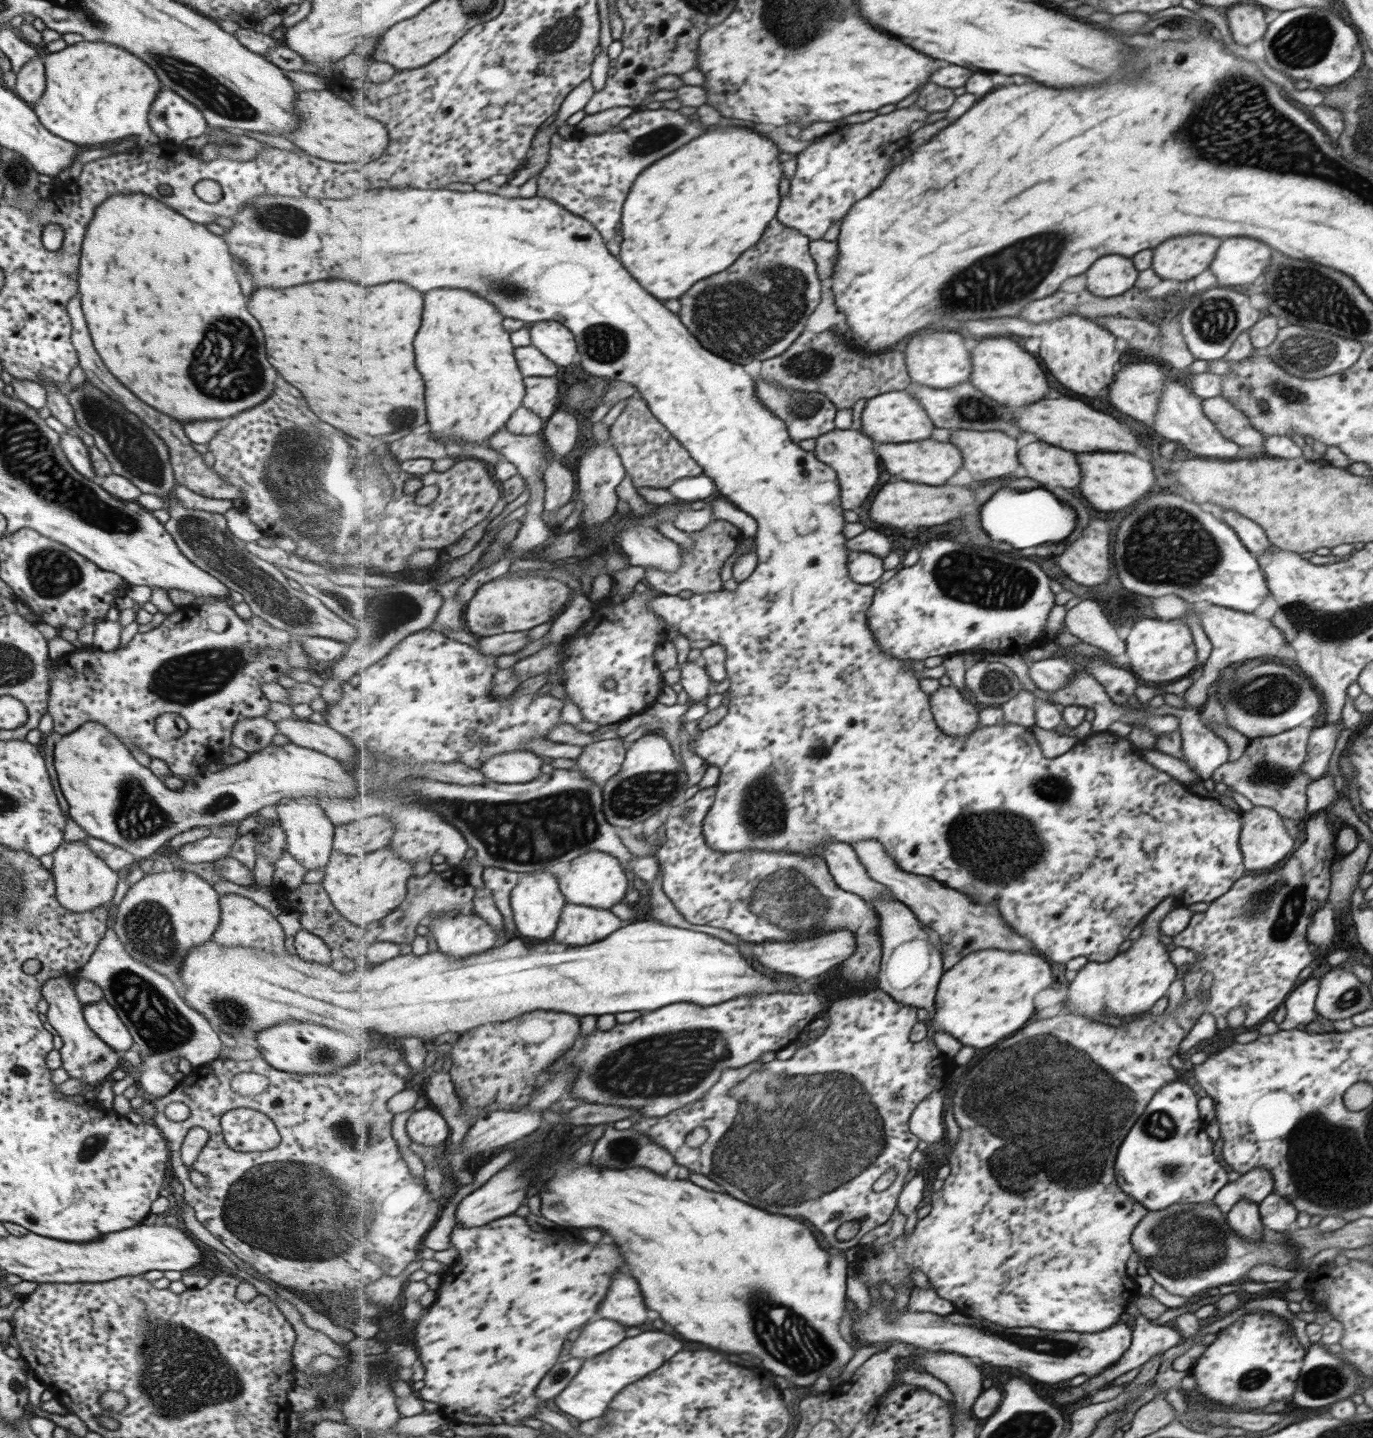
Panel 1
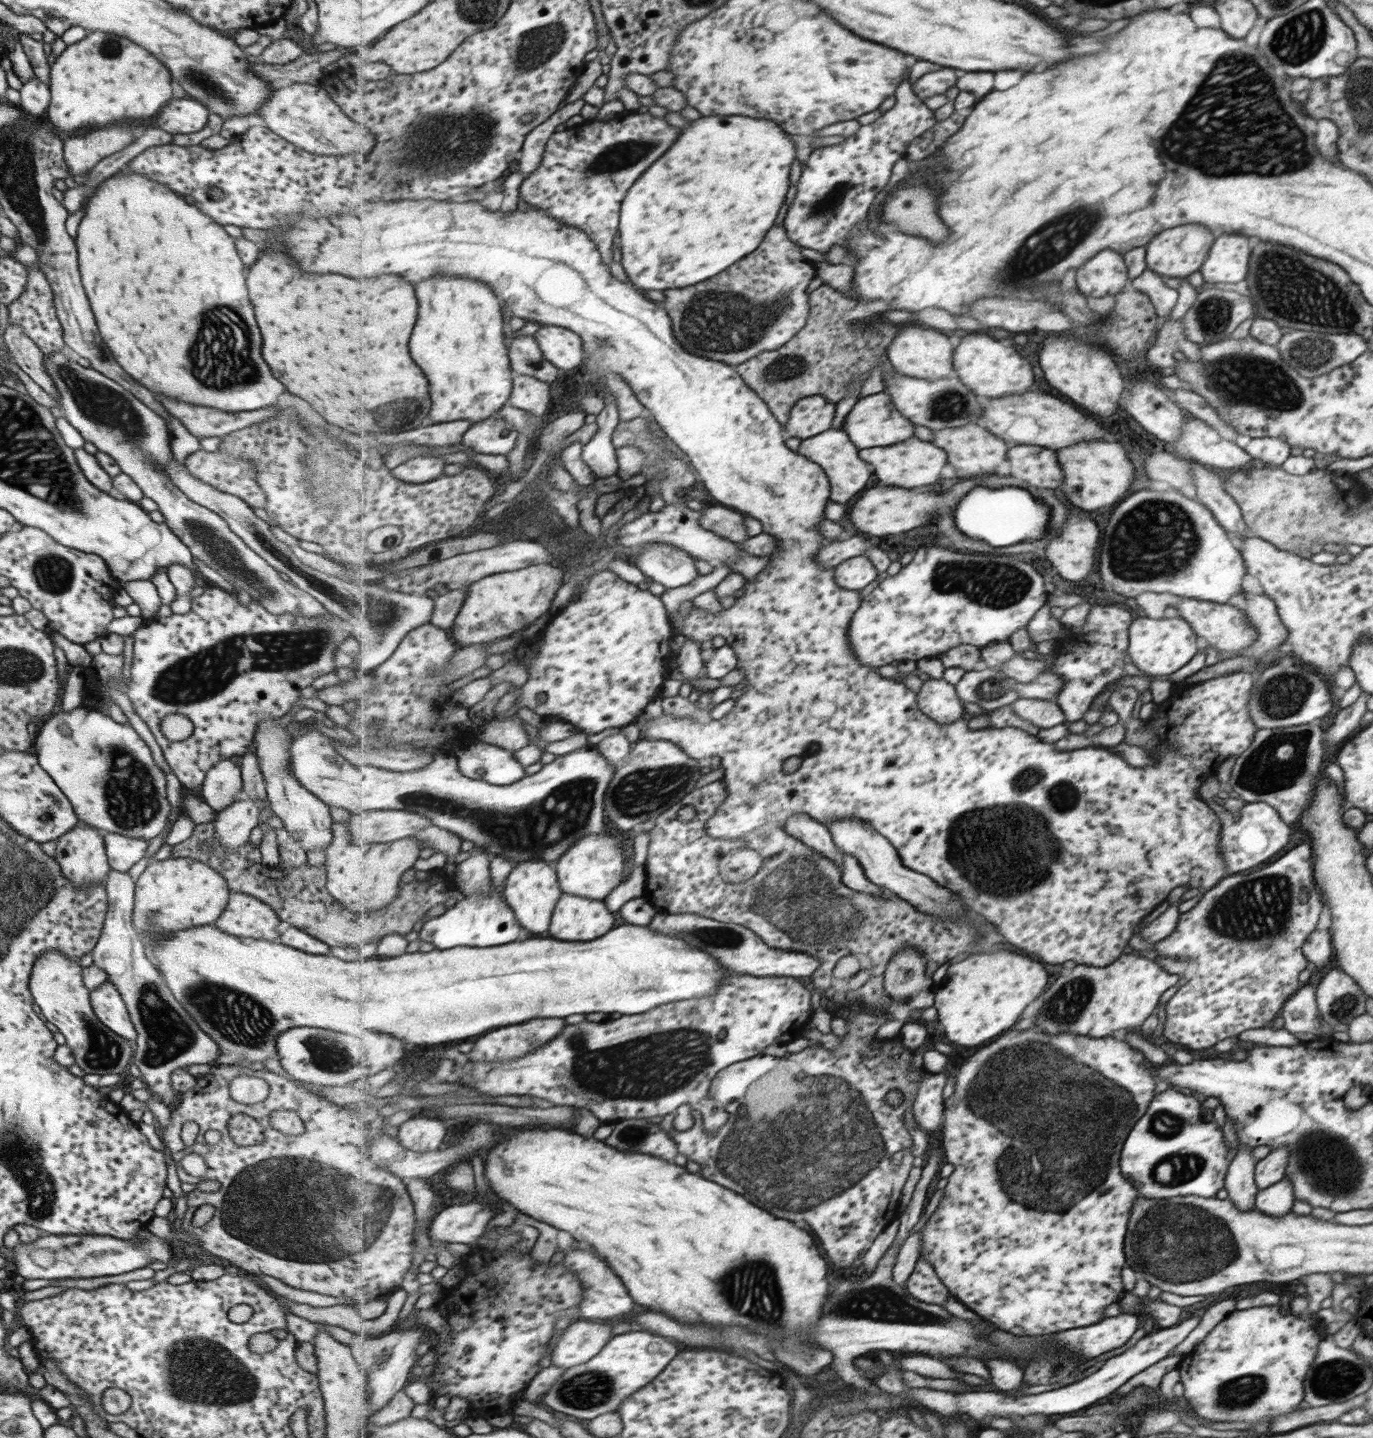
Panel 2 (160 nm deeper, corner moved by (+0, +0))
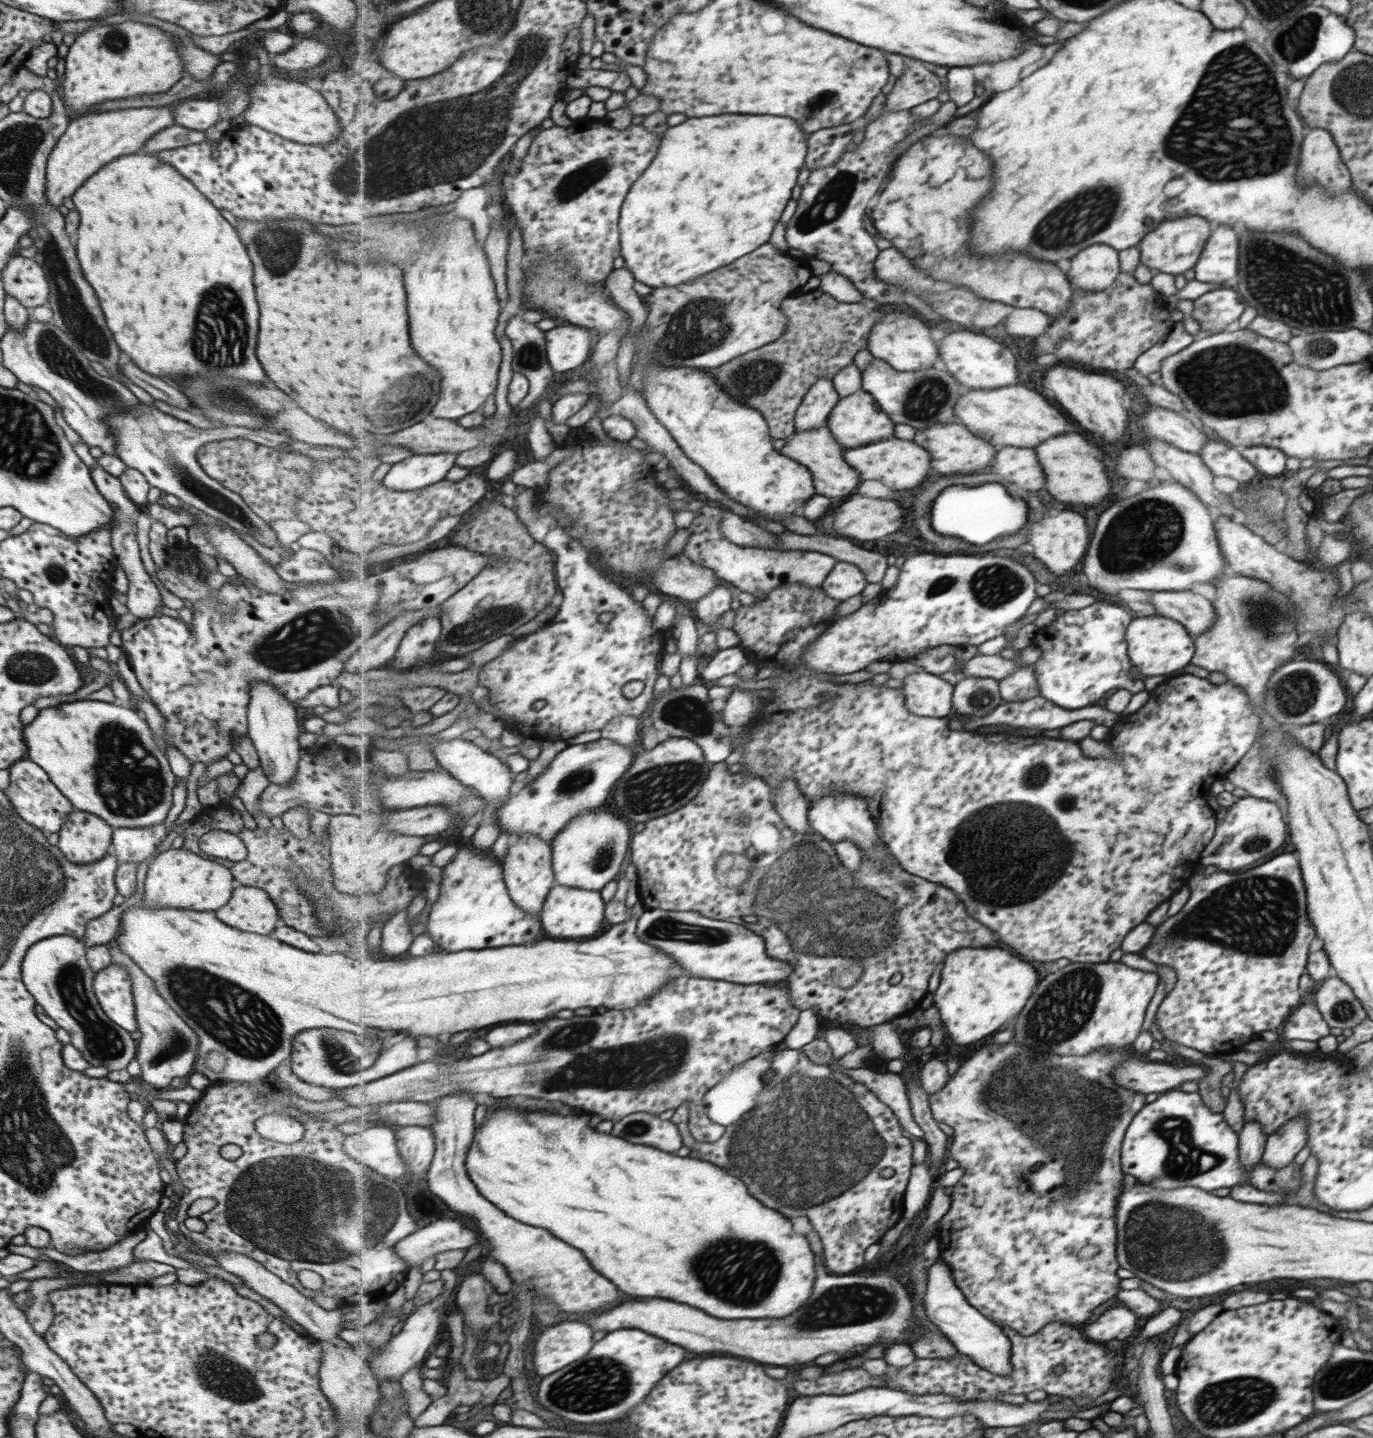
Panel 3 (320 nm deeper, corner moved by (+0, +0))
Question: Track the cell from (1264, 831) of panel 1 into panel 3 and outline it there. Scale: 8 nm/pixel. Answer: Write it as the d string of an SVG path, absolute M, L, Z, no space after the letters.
M1249 795L1239 797L1226 809L1225 817L1217 823L1211 842L1199 853L1199 863L1203 866L1214 864L1222 871L1238 872L1239 868L1249 866L1279 848L1285 840L1285 824L1277 805L1270 800Z

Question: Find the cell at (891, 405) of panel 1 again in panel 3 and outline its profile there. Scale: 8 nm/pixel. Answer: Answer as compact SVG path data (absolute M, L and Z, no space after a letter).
M862 388L846 397L840 397L840 401L828 418L827 426L836 435L837 442L847 449L869 444L869 440L879 442L883 438L895 436L895 424L893 424L891 417L883 412L883 409L877 404L876 398Z

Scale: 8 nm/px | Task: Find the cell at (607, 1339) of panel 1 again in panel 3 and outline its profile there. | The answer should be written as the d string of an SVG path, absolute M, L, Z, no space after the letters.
M561 1322L543 1330L535 1342L536 1374L544 1378L587 1357L597 1340L591 1328L583 1322Z

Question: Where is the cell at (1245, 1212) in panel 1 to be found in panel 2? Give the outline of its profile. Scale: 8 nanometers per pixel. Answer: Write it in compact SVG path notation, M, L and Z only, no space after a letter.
M1239 1147L1230 1159L1228 1173L1225 1174L1227 1198L1241 1211L1254 1208L1254 1196L1258 1191L1254 1181L1256 1160L1251 1155L1252 1148Z

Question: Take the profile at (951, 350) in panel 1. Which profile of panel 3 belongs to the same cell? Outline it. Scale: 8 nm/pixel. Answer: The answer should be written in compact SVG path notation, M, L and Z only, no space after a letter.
M889 313L873 324L868 338L868 350L877 359L886 360L895 370L901 372L928 369L940 358L940 346L933 340L931 330L919 318L909 314Z

